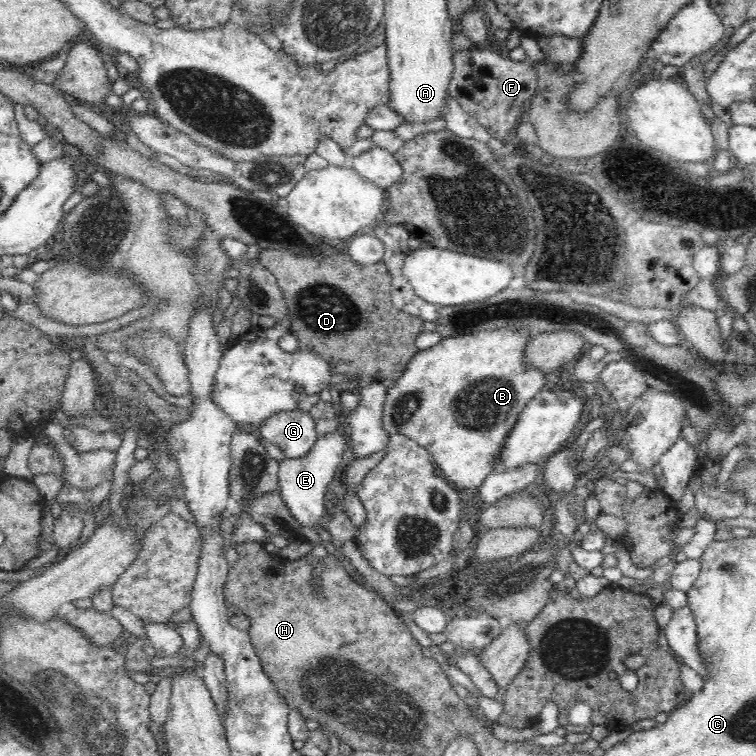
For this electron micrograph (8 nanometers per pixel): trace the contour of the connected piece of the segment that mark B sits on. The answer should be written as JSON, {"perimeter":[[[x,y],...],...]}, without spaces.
{"perimeter":[[[506,327],[491,329],[488,331],[467,333],[465,336],[444,338],[439,344],[432,346],[432,348],[419,351],[406,366],[402,377],[389,384],[381,418],[384,433],[388,433],[388,435],[402,434],[406,436],[406,439],[414,440],[418,445],[426,448],[426,451],[430,451],[430,454],[434,457],[433,461],[435,464],[444,472],[445,478],[452,482],[452,484],[463,488],[480,489],[483,480],[490,473],[494,472],[495,460],[498,458],[498,454],[502,452],[502,446],[506,444],[506,438],[514,430],[514,423],[519,419],[523,408],[543,389],[542,387],[546,383],[546,373],[542,373],[538,369],[534,369],[534,367],[528,367],[526,365],[526,355],[524,355],[524,348],[526,348],[528,340],[534,338],[537,334],[538,331],[528,331],[528,329],[506,329]]]}

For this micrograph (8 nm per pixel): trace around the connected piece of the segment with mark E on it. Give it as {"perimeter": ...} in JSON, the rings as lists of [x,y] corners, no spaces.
{"perimeter":[[[360,389],[355,391],[340,391],[335,393],[335,401],[337,403],[337,415],[340,418],[340,426],[336,432],[318,435],[316,444],[300,458],[286,457],[279,463],[278,485],[280,485],[280,495],[284,499],[284,503],[290,509],[290,513],[294,519],[302,525],[302,527],[321,528],[321,520],[325,515],[325,501],[328,484],[340,469],[342,464],[342,456],[347,450],[348,434],[348,416],[356,410],[361,398]]]}

